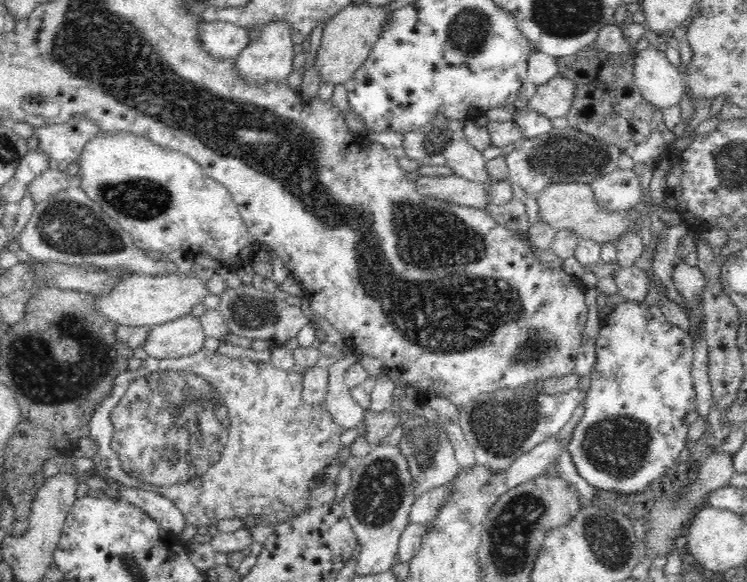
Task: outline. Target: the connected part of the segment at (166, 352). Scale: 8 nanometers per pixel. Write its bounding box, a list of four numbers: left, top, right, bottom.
[143,315,206,359]

